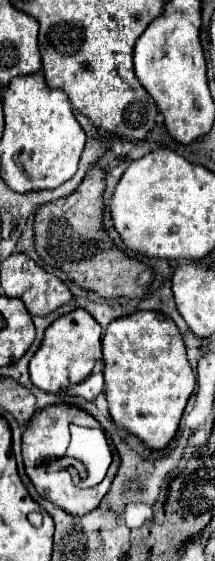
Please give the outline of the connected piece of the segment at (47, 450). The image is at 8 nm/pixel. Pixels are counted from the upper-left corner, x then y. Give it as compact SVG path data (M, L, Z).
M55 403L55 405L49 405L45 409L39 409L33 415L33 419L29 419L29 423L25 427L25 433L23 433L23 463L25 463L25 471L27 471L29 479L33 481L35 489L39 489L39 493L43 497L53 501L61 509L67 509L67 513L85 515L85 513L97 509L101 499L109 491L109 485L111 485L111 481L113 481L113 477L119 469L119 455L115 453L115 457L113 457L113 461L107 469L107 475L99 485L87 487L87 489L77 487L73 483L73 477L67 471L63 471L63 465L67 465L67 461L49 461L49 459L65 457L65 451L67 451L67 445L69 445L69 425L71 423L81 425L81 427L99 427L99 423L87 411L83 411L75 405Z

